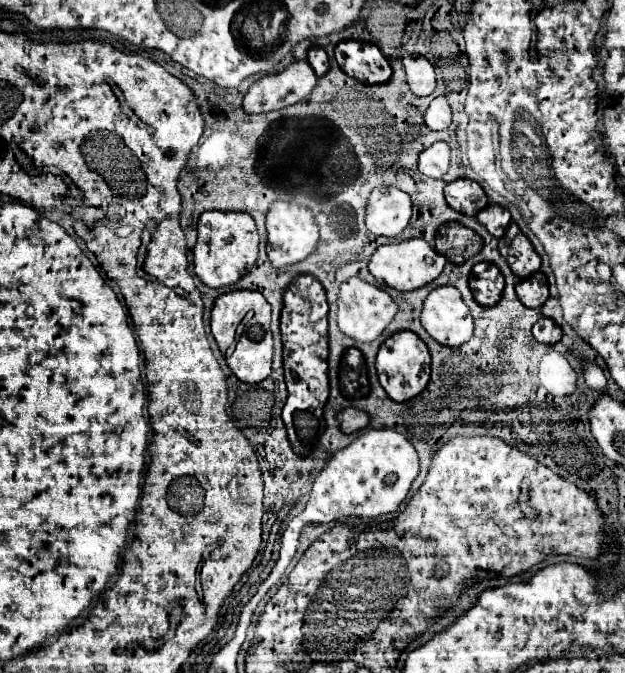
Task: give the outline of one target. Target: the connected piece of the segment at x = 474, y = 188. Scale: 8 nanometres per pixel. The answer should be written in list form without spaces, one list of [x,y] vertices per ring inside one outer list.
[[[456,179],[448,183],[444,189],[444,197],[454,211],[464,215],[474,215],[476,211],[482,211],[484,205],[488,205],[486,193],[472,179]]]

